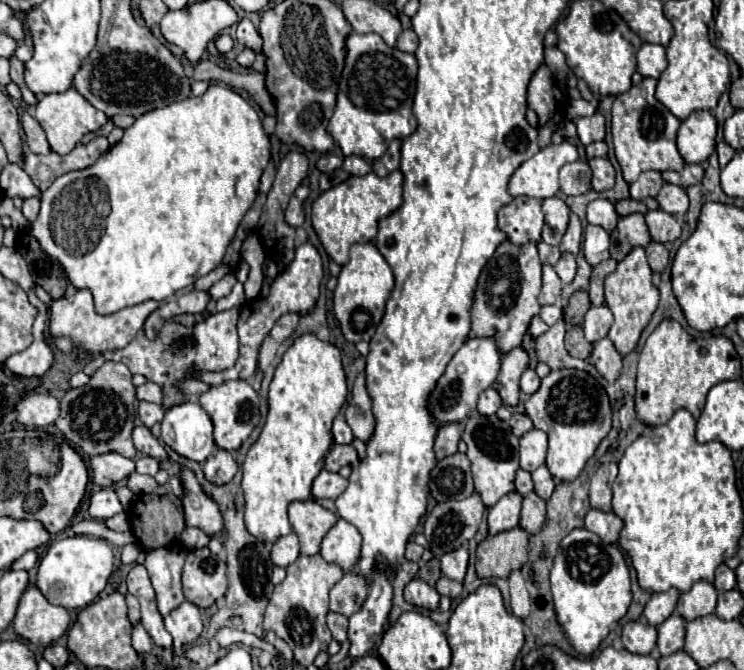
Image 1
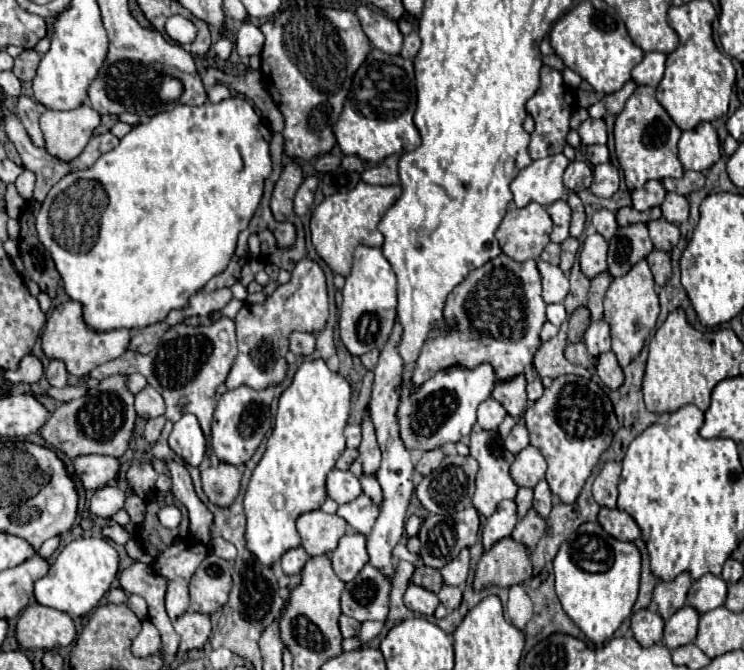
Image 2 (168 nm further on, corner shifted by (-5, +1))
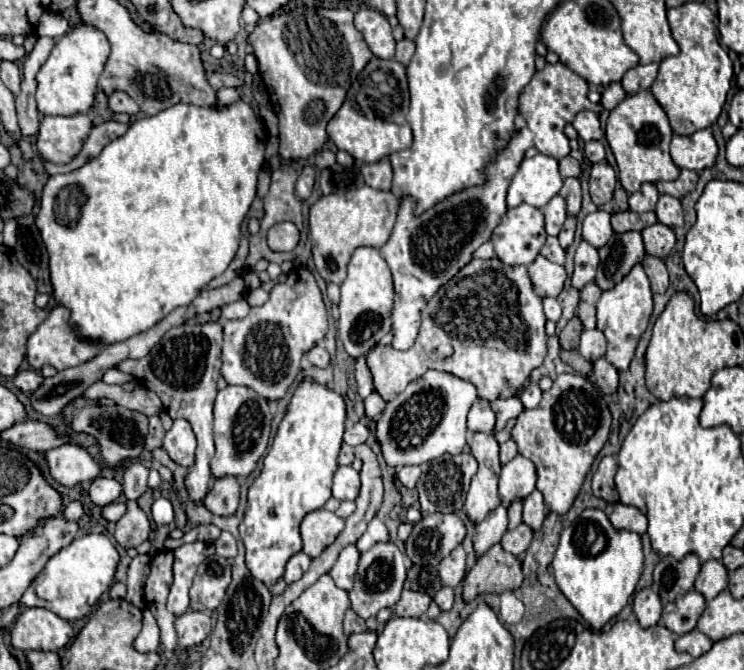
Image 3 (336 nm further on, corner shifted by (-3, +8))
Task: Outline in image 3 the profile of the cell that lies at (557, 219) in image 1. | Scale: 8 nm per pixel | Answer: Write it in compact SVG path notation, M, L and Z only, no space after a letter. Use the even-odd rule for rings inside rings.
M555 196L547 202L547 206L543 208L545 214L545 230L549 236L557 236L563 228L563 222L567 218L565 214L565 200L561 196Z

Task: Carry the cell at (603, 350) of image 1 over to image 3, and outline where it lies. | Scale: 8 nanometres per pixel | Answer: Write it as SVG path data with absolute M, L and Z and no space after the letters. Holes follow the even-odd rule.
M599 358L597 362L593 362L593 376L595 376L603 394L615 394L617 392L619 372L605 358Z

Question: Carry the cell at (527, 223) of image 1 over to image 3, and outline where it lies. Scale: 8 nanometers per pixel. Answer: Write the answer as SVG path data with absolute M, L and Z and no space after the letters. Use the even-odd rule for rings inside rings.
M521 204L507 210L493 232L493 246L503 264L529 266L537 258L545 238L543 212L535 206Z

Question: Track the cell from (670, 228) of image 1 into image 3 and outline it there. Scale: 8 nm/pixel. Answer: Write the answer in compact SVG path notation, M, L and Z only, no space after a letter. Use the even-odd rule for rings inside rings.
M653 224L653 226L649 226L649 228L645 228L643 232L641 232L641 236L643 236L643 244L645 244L645 252L649 254L649 256L655 256L655 258L661 258L661 260L665 260L669 254L671 254L671 250L675 248L675 234L673 234L673 230L669 228L669 226L665 226L665 224Z

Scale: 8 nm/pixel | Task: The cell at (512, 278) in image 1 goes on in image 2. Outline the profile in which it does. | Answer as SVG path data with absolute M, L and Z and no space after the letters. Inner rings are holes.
M501 253L483 267L471 271L469 277L449 293L445 319L457 333L453 333L453 329L451 337L443 337L439 331L431 333L417 359L413 383L421 385L431 375L451 365L471 369L483 361L493 365L499 381L507 381L523 373L541 345L539 331L545 323L545 301L541 297L537 261L527 259L523 263L515 263L515 259L507 259L507 255Z

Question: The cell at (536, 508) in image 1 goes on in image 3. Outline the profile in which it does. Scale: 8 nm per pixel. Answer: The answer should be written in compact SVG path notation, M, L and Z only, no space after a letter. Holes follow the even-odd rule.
M525 524L517 526L515 530L507 530L505 536L501 538L501 546L505 552L521 558L521 554L527 550L527 546L531 544L531 538L533 538L533 530Z

